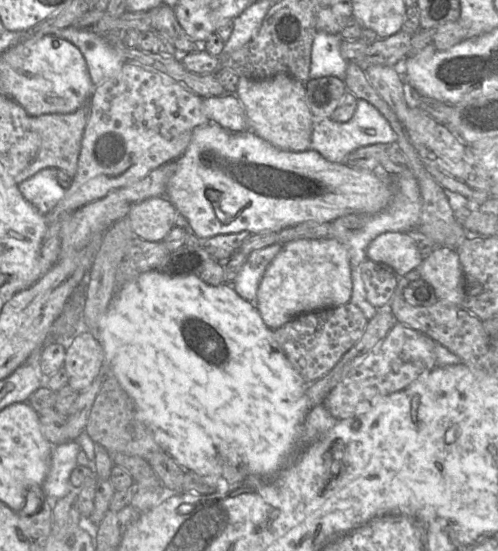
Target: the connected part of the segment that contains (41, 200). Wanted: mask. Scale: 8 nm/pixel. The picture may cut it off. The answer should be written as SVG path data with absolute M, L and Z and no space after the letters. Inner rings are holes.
M45 168L19 184L23 197L41 214L51 211L66 194L58 183L56 168Z

